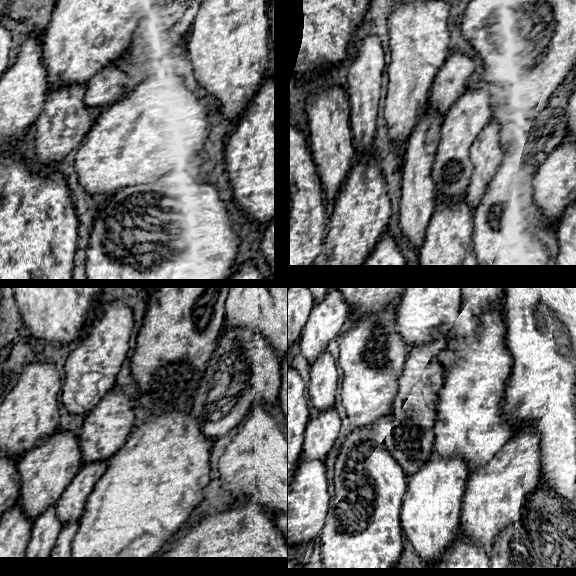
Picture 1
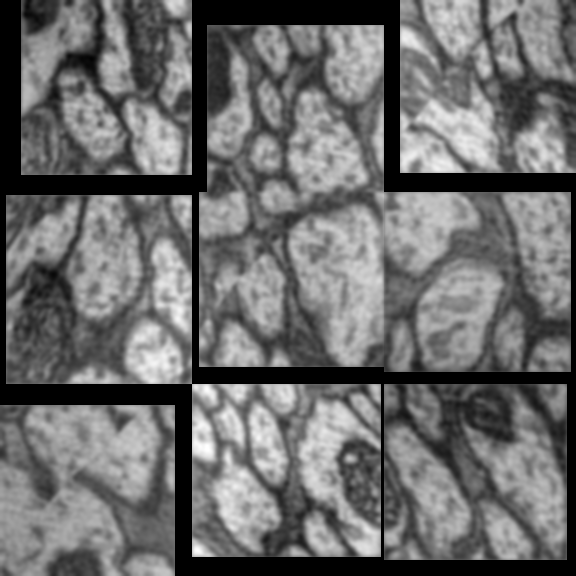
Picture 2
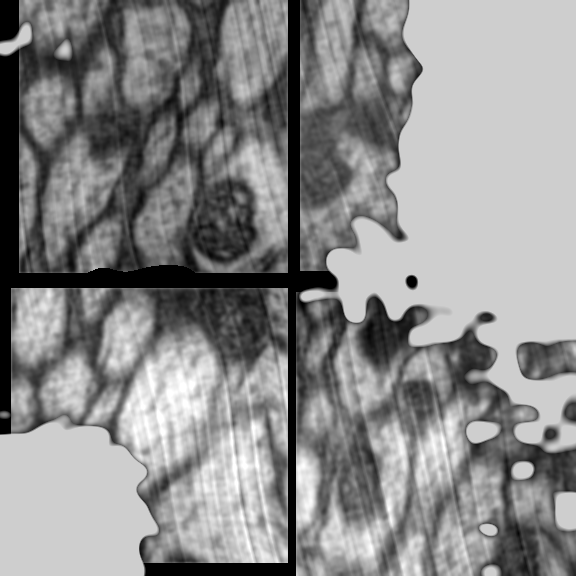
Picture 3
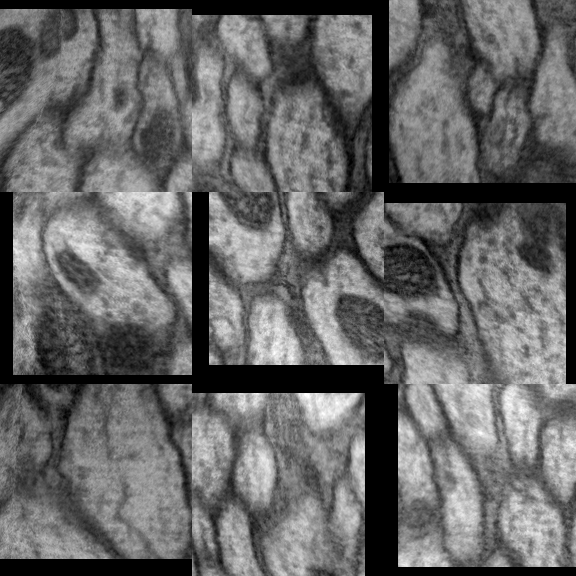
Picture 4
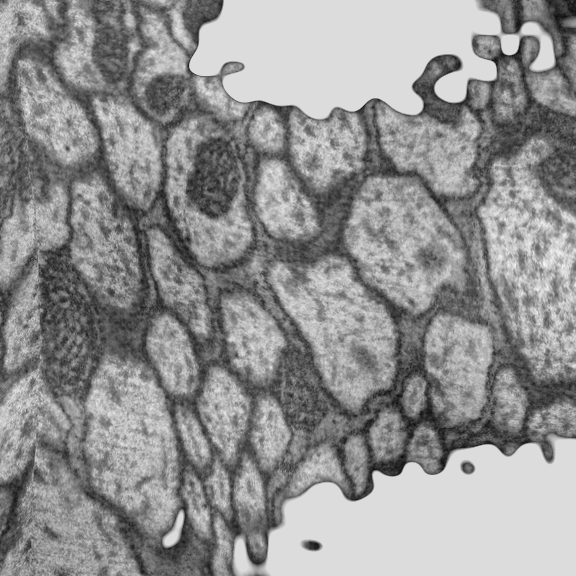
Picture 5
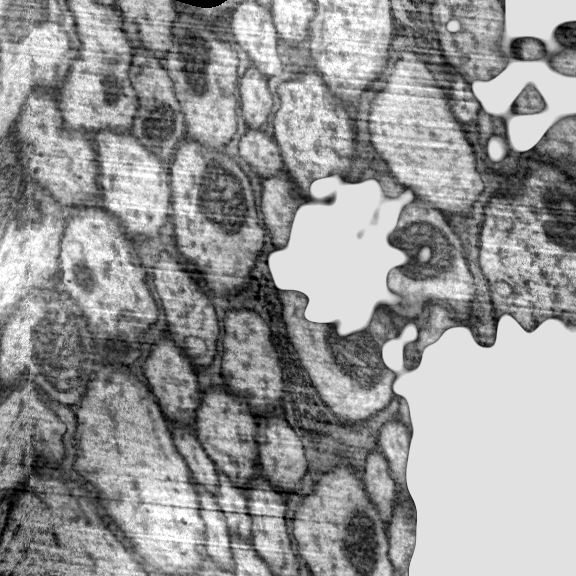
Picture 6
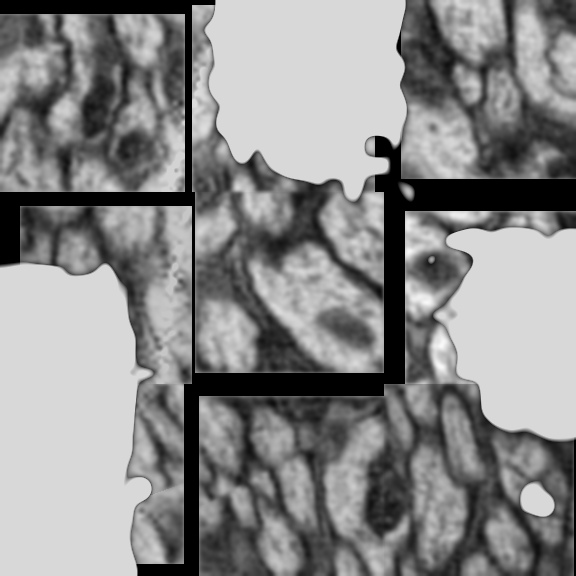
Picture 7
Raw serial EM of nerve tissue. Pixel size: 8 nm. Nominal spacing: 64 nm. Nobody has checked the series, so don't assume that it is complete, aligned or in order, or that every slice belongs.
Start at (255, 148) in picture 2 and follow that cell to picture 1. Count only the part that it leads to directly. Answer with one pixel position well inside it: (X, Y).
(319, 434)

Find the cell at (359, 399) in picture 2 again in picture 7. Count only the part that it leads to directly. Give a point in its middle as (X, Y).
(395, 408)

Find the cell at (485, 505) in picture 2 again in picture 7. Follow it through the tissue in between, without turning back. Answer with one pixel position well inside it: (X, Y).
(505, 536)

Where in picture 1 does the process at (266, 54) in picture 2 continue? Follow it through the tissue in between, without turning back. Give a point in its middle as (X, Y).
(325, 319)

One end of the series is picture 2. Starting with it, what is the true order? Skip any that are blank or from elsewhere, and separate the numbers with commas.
2, 3, 5, 7, 6, 4, 1

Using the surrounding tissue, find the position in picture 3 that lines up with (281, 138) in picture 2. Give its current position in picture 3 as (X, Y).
(303, 378)

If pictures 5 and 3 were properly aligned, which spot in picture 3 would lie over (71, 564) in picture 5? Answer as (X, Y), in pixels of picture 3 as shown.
(212, 535)

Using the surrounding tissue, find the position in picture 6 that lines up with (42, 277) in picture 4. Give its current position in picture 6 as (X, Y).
(55, 285)

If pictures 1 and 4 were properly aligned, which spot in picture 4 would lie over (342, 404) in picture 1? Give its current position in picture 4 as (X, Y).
(223, 150)

